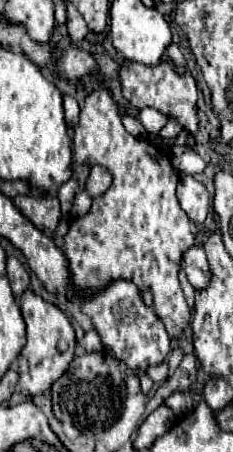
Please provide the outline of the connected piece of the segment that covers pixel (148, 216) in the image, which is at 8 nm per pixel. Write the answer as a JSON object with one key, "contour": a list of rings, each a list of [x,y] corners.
{"contour":[[[95,88],[91,92],[87,92],[83,108],[81,108],[81,120],[73,128],[73,146],[75,146],[75,154],[73,154],[75,160],[85,162],[89,166],[95,166],[95,164],[105,166],[113,174],[111,188],[103,196],[93,200],[91,212],[83,218],[77,218],[71,224],[71,228],[63,240],[65,242],[63,250],[69,260],[71,280],[73,280],[75,288],[85,294],[93,294],[117,278],[133,280],[139,290],[151,288],[155,314],[163,320],[167,334],[171,338],[179,338],[183,334],[185,326],[189,324],[191,312],[183,298],[183,290],[179,286],[177,272],[179,272],[181,256],[185,254],[185,250],[189,250],[193,246],[193,240],[197,234],[197,224],[187,218],[187,214],[181,210],[177,196],[175,196],[179,174],[173,170],[173,166],[165,154],[161,154],[155,146],[131,136],[123,128],[121,116],[117,110],[117,102],[109,88]]]}

